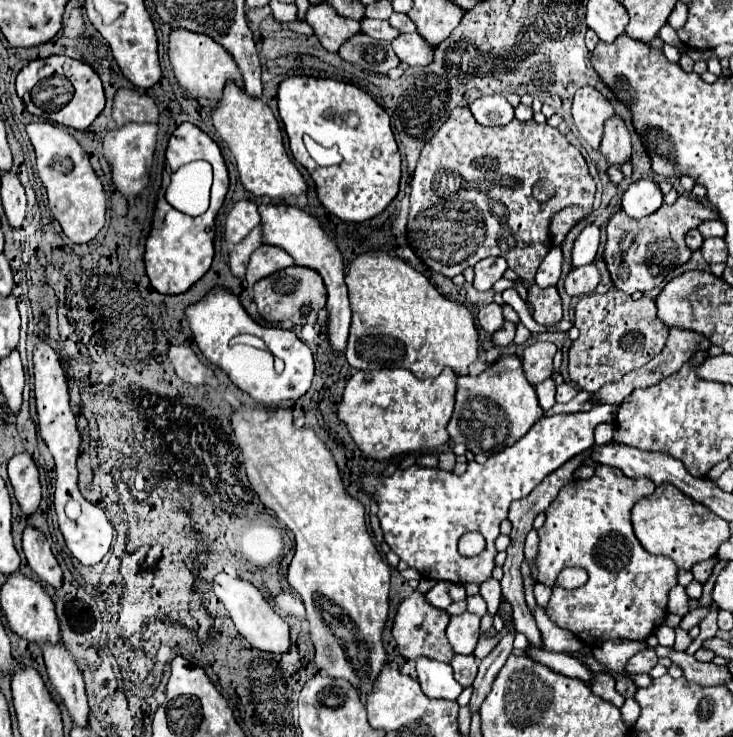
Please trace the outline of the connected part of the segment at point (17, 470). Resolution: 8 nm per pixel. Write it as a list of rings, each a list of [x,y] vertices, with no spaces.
[[[27,452],[17,454],[9,460],[9,482],[13,486],[15,500],[25,516],[37,512],[41,502],[41,484],[39,470]]]

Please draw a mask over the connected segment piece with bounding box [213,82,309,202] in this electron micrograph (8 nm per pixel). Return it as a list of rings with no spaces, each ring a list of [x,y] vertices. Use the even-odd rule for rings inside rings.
[[[229,82],[223,90],[223,98],[217,110],[213,112],[213,124],[235,156],[239,178],[245,190],[249,190],[255,196],[267,196],[275,202],[285,202],[287,198],[307,194],[309,186],[297,170],[297,166],[287,156],[283,132],[271,108],[263,100],[247,96],[239,86]]]

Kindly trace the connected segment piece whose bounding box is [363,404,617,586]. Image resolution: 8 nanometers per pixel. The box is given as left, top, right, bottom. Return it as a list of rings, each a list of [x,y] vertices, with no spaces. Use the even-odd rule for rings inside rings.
[[[599,404],[589,412],[545,416],[535,422],[517,444],[489,456],[485,464],[469,462],[463,476],[455,476],[441,468],[421,466],[397,470],[389,478],[367,474],[363,486],[379,504],[377,516],[385,542],[403,562],[417,568],[425,578],[453,584],[483,584],[493,574],[497,556],[495,538],[501,534],[499,524],[507,518],[511,502],[527,498],[545,476],[591,448],[595,426],[601,422],[613,424],[613,416],[617,416],[617,404]],[[473,530],[485,534],[485,552],[463,558],[457,552],[457,540]]]

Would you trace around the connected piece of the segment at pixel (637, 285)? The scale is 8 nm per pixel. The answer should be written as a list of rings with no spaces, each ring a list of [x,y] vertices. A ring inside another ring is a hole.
[[[679,196],[673,206],[663,204],[657,212],[633,220],[623,210],[613,214],[607,224],[607,246],[605,246],[605,262],[609,266],[613,284],[633,294],[635,290],[647,292],[659,286],[665,276],[675,270],[677,266],[685,264],[691,258],[691,250],[685,244],[685,234],[691,228],[697,228],[703,220],[717,220],[717,212],[705,208],[699,200],[691,196]]]

